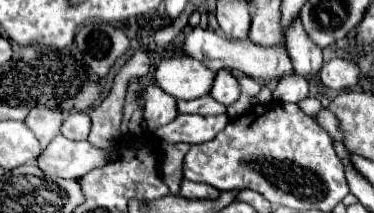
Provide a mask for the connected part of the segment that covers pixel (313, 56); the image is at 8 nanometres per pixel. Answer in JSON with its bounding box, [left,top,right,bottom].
[286,17,322,77]

